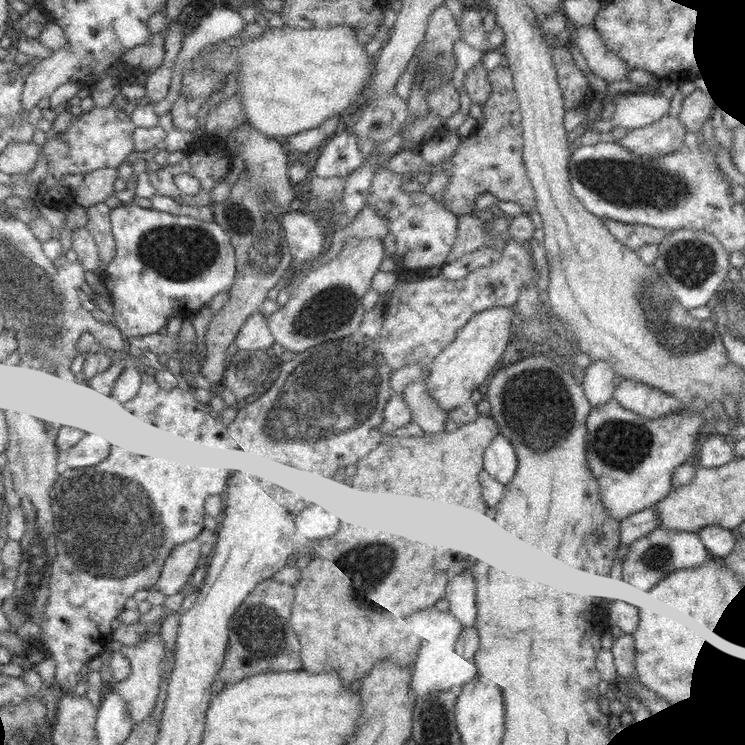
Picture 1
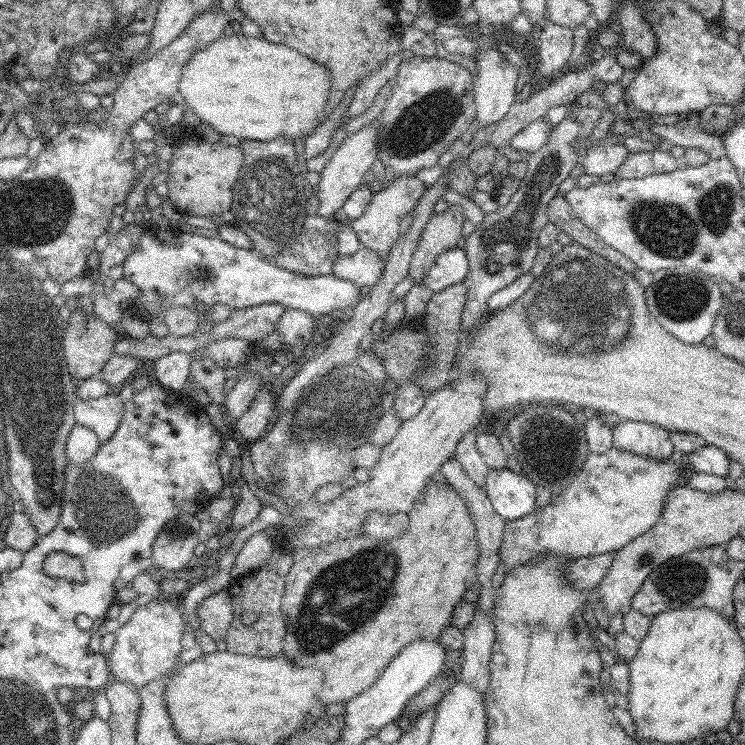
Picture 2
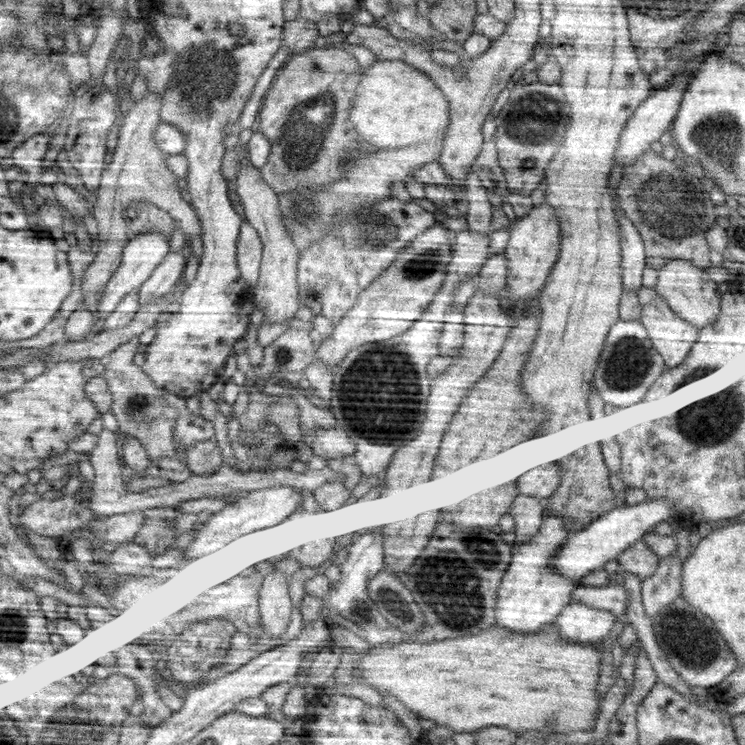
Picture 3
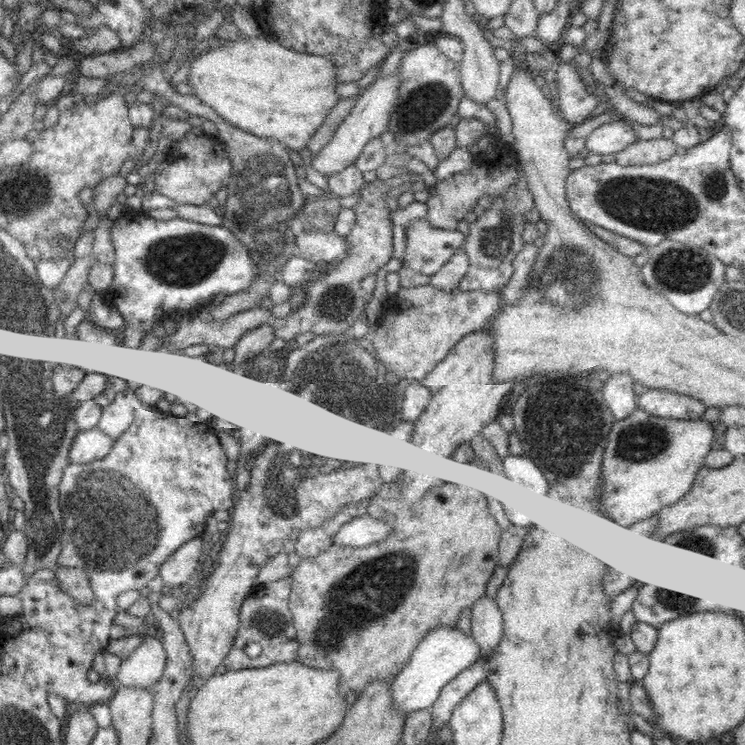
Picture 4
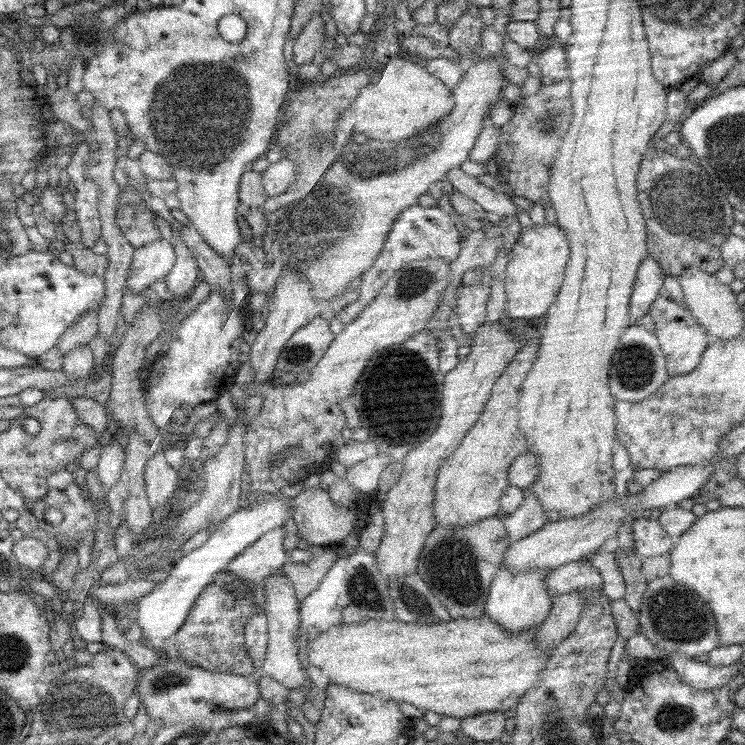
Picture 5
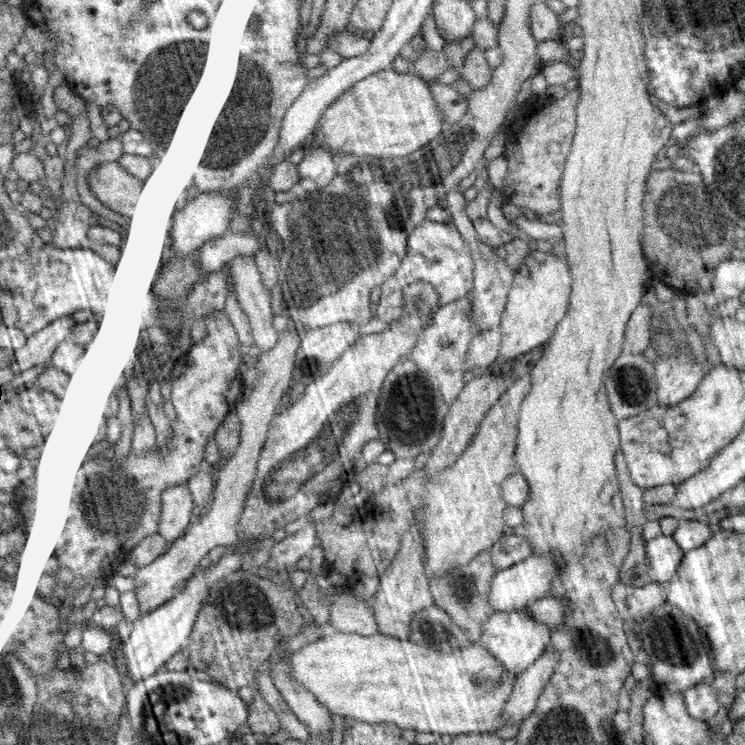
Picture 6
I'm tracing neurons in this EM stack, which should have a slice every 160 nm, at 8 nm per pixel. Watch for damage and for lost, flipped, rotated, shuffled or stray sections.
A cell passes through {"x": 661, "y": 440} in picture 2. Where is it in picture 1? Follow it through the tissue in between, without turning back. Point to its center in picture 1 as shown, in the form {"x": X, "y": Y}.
{"x": 633, "y": 396}

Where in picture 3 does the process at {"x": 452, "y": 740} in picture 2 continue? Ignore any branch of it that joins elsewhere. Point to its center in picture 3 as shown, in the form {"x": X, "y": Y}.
{"x": 532, "y": 594}

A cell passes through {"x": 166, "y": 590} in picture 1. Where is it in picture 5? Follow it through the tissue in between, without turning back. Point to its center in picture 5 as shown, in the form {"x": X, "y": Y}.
{"x": 159, "y": 479}

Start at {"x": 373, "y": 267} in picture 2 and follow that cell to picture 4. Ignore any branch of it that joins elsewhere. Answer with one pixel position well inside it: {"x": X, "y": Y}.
{"x": 317, "y": 247}

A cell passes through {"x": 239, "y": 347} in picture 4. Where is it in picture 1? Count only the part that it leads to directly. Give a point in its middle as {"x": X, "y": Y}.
{"x": 254, "y": 335}

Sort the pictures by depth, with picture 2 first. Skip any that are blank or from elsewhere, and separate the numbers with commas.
2, 4, 1, 6, 5, 3

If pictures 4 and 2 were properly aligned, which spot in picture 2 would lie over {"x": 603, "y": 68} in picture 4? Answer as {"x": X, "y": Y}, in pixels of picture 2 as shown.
{"x": 612, "y": 78}

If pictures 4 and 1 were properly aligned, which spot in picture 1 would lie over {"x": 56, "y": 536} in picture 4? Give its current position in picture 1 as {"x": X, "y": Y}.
{"x": 55, "y": 542}

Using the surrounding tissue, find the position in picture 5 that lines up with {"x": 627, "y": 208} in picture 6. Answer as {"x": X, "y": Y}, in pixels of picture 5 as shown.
{"x": 621, "y": 192}

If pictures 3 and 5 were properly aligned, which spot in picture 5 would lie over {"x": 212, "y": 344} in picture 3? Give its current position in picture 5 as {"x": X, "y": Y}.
{"x": 224, "y": 345}

